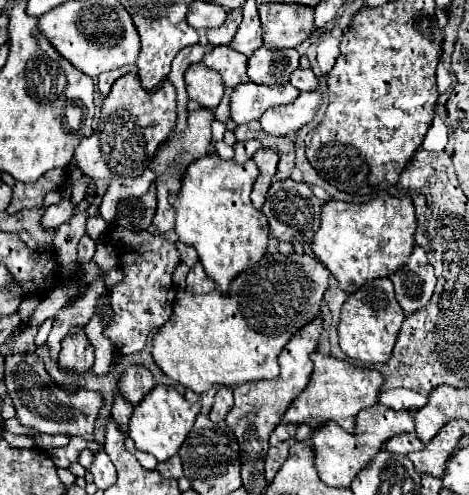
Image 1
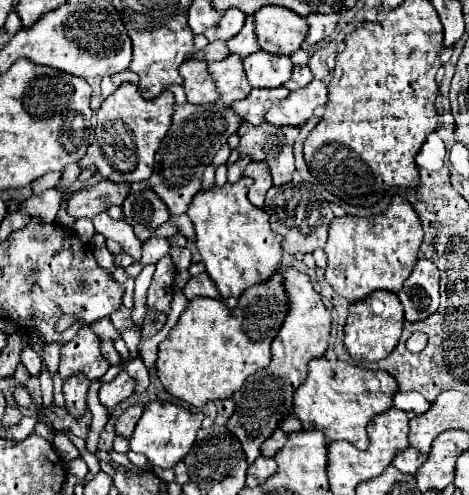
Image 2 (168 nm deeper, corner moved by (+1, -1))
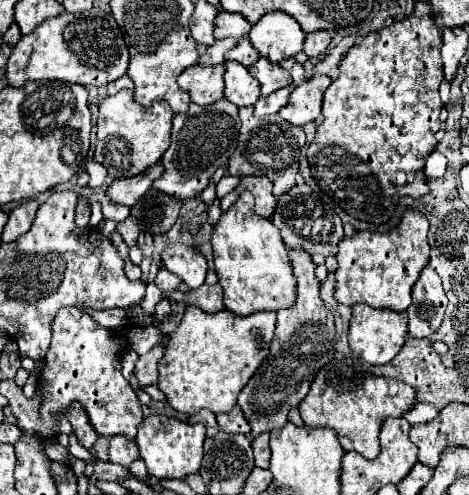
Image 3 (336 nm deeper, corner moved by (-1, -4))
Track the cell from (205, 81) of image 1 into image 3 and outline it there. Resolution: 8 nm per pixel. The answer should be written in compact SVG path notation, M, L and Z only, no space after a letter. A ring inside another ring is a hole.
M194 64L178 76L178 86L190 94L190 100L198 106L208 106L224 96L224 64L200 66Z

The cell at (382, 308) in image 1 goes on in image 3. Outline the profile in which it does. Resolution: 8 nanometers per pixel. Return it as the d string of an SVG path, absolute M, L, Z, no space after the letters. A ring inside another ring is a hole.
M352 306L352 320L348 330L348 342L354 352L354 356L366 360L368 364L386 364L390 362L400 348L406 342L408 336L408 316L406 312L386 312L382 308L370 308L370 306Z

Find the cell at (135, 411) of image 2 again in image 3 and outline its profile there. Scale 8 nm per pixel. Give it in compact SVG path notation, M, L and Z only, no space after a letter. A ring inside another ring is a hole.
M114 436L114 440L110 440L108 462L114 462L114 464L128 468L136 458L138 458L138 448L134 442L122 440L122 436Z

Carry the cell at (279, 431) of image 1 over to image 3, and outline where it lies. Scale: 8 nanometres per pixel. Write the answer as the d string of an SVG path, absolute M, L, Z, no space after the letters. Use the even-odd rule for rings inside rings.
M268 432L260 434L258 440L252 440L252 448L254 448L254 462L258 468L268 468L270 464L270 448L268 448Z

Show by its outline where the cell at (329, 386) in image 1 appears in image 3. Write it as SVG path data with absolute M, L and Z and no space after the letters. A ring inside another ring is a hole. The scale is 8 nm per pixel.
M350 360L338 362L338 364L326 364L318 376L312 382L310 392L302 400L300 416L306 426L310 428L332 428L338 434L338 440L346 452L358 452L364 458L372 460L380 454L380 428L388 416L404 416L410 412L416 404L416 390L408 384L394 380L394 378L382 378L374 374L366 374Z

